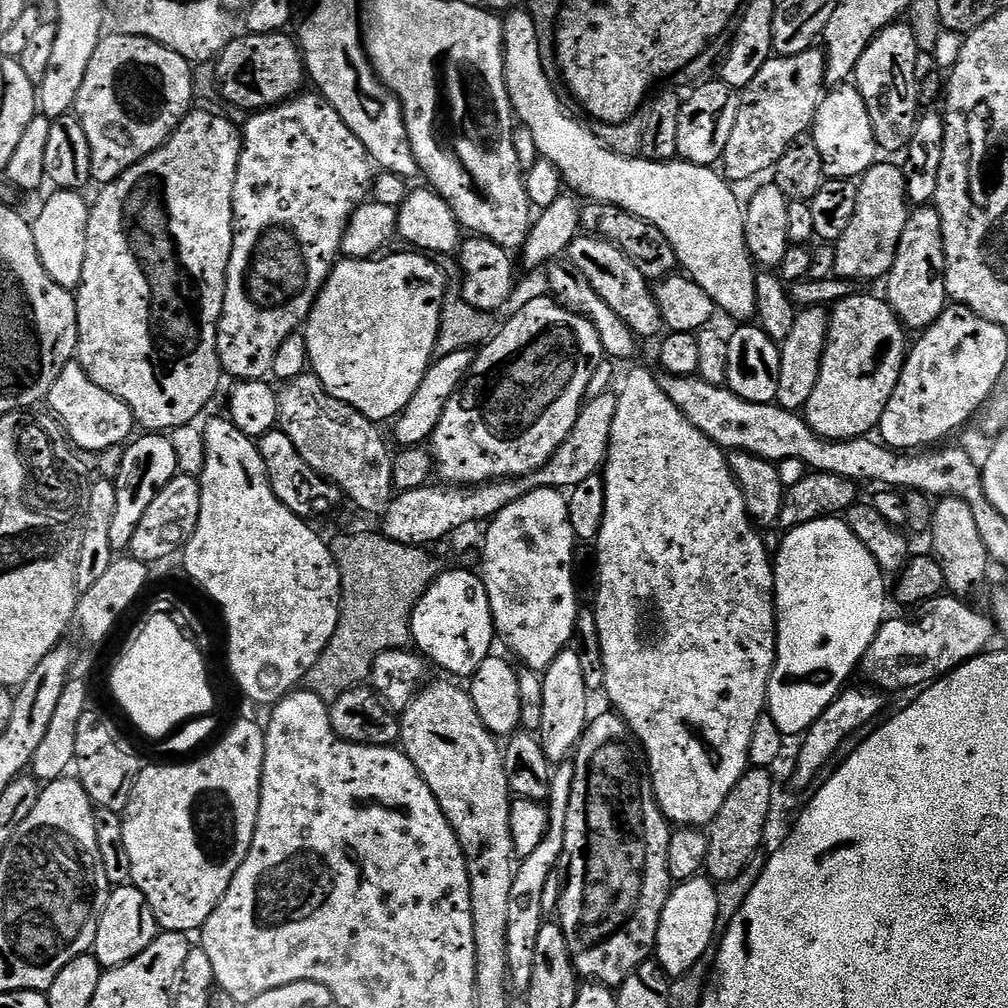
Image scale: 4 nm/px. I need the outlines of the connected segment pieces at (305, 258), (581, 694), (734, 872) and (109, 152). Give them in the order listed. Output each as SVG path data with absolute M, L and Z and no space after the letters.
M297 94L285 104L278 104L274 108L265 108L257 111L242 124L242 143L240 145L240 161L236 167L236 181L234 182L234 242L230 254L230 266L226 278L224 291L224 305L218 322L218 354L220 366L225 373L233 377L233 381L263 380L269 375L274 366L274 354L278 354L278 346L286 342L286 338L297 335L308 322L308 315L312 313L314 302L318 294L324 289L333 268L336 267L342 256L344 235L350 218L358 210L358 206L369 199L374 183L374 165L366 146L358 140L354 130L338 118L338 110L334 110L319 94L304 96Z
M569 646L550 662L548 669L542 673L544 689L542 690L542 726L538 739L546 754L548 763L559 766L569 759L580 747L580 740L590 723L588 716L588 699L590 693L586 678L582 678L582 662L578 662L575 647Z
M749 767L734 790L730 790L730 798L722 802L722 810L718 810L715 820L708 832L708 857L704 863L707 875L717 885L738 878L756 853L761 851L760 843L766 827L766 818L770 811L773 773L767 768Z
M117 34L105 35L101 39L98 50L94 50L94 58L90 58L90 66L86 66L86 78L82 78L82 90L74 109L90 144L92 180L97 185L103 186L118 179L127 168L146 159L155 148L164 145L164 141L190 111L191 70L193 69L187 60L156 41Z

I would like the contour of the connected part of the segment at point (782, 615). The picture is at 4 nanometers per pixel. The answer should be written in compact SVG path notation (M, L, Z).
M829 518L827 520L815 520L809 524L799 524L797 528L785 531L783 533L784 541L780 544L780 549L774 552L774 571L776 573L776 665L772 667L772 677L768 683L768 703L766 705L767 715L774 718L774 722L778 726L778 730L784 733L785 737L799 737L807 732L809 726L817 720L822 714L822 710L826 710L826 706L830 706L830 702L834 702L837 696L844 691L848 680L852 676L852 671L861 667L866 650L870 646L870 642L874 642L874 638L878 634L881 624L886 619L884 613L884 580L885 573L881 572L876 566L876 559L868 553L866 546L862 546L862 542L858 542L858 538L854 538L854 534L850 530L850 526L843 519Z

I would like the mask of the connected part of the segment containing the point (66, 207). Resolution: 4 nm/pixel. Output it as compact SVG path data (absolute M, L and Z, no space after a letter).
M53 191L53 196L45 202L37 214L36 220L31 221L32 233L34 234L34 246L38 246L38 258L50 274L50 278L58 286L75 290L82 282L82 265L86 263L86 230L88 229L88 213L90 211L89 201L83 200L79 191Z

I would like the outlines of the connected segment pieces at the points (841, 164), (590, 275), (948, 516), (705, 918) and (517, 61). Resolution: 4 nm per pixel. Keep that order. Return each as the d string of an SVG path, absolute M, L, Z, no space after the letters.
M854 86L833 87L823 97L810 129L814 146L822 154L824 175L829 180L850 180L869 172L878 160L874 130L870 126L870 114L862 94Z
M581 234L569 246L566 256L574 266L578 266L578 270L582 270L582 274L586 274L586 282L598 290L598 298L602 298L602 302L606 302L606 306L610 306L610 310L622 318L622 322L629 324L637 337L661 335L660 311L650 282L638 270L638 266L634 266L634 262L630 262L630 258L618 250L618 246L601 240L599 236Z
M945 496L935 501L932 509L931 555L942 566L942 578L945 589L957 598L969 598L988 580L990 561L986 545L982 543L982 534L974 523L974 510L953 496Z
M701 874L684 884L676 884L669 891L668 901L660 915L654 959L670 978L685 976L695 964L705 959L711 944L713 947L719 920L716 889L717 885L707 875Z
M512 10L507 13L506 19L503 21L504 25L504 77L506 78L506 86L508 87L508 97L512 103L512 111L515 119L519 121L521 125L530 130L530 133L534 136L534 145L537 147L539 155L553 164L560 172L560 177L563 178L565 185L573 193L581 194L584 192L583 199L593 204L613 204L618 206L622 210L626 210L630 214L634 214L638 218L642 218L646 222L650 222L654 226L658 226L658 230L662 230L662 234L670 242L670 246L674 250L676 255L677 265L687 275L691 276L692 281L698 286L702 286L702 290L706 290L706 294L710 294L710 298L715 302L717 309L721 313L724 312L728 316L733 316L734 319L740 320L736 322L748 322L756 316L756 278L758 275L757 269L754 267L754 261L752 255L748 253L748 247L746 246L746 234L744 233L744 208L742 207L742 200L736 197L736 192L731 183L715 167L707 164L691 164L688 160L681 160L675 158L668 161L648 161L643 158L637 157L623 157L622 154L615 153L614 150L610 150L600 140L597 133L591 128L588 129L586 125L579 124L570 113L564 109L564 104L560 101L560 96L556 93L556 88L552 85L553 77L543 68L543 64L540 58L540 46L538 42L538 32L535 30L534 18L526 10Z

